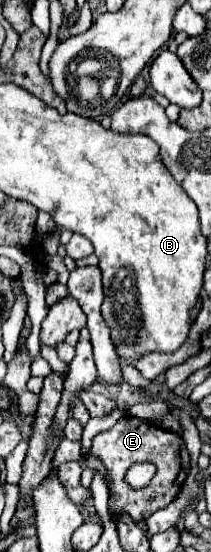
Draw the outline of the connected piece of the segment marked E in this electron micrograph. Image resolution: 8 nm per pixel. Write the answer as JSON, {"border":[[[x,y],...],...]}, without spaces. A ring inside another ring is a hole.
{"border":[[[124,416],[116,422],[114,428],[94,436],[92,454],[96,454],[96,458],[100,458],[100,462],[104,462],[106,472],[108,472],[108,480],[110,480],[108,482],[108,486],[110,486],[108,510],[110,512],[126,512],[136,522],[146,520],[148,514],[154,514],[156,510],[174,502],[188,472],[190,472],[190,454],[186,450],[182,436],[168,430],[168,428],[140,420],[136,416]],[[146,460],[156,464],[156,468],[158,468],[156,476],[152,478],[152,482],[146,488],[132,490],[124,482],[124,474],[132,464],[146,462]]]}

